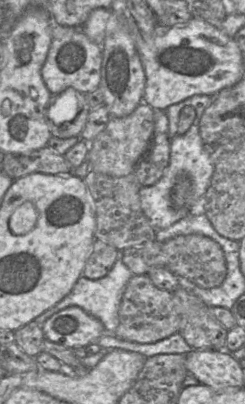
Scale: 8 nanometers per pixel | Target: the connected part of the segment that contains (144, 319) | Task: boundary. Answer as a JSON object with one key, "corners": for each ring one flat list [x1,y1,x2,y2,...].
{"corners":[[133,275,127,283,122,296,119,307,119,324,114,335,132,342,153,343,179,332,182,319,183,305,180,299,174,295,174,292,158,289,147,275]]}

